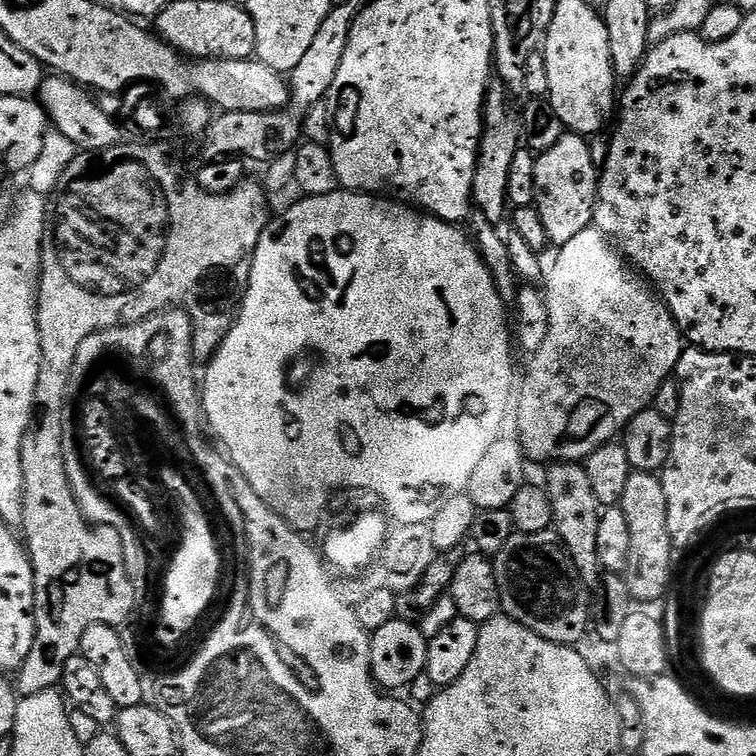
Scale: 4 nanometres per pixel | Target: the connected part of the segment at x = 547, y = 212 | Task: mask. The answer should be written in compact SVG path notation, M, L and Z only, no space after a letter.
M575 134L559 136L550 147L536 156L536 203L534 207L542 214L542 226L546 226L546 234L553 245L559 246L570 242L577 234L582 234L592 223L592 215L596 209L596 190L598 187L598 160L592 157L592 148L587 139Z

